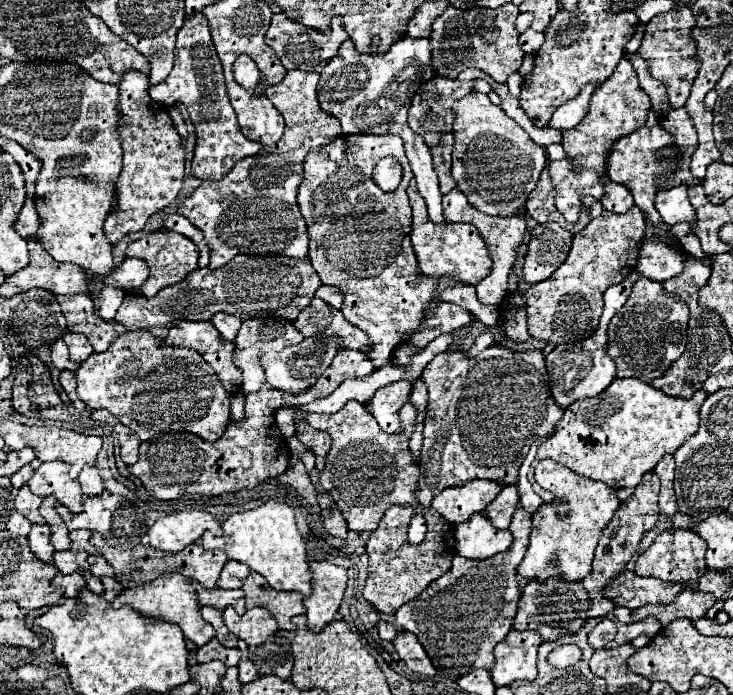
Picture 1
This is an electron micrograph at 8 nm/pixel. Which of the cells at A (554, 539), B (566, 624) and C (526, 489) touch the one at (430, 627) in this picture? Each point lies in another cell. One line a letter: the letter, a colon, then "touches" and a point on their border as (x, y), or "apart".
A: touches (526, 548)
B: touches (515, 611)
C: touches (526, 511)

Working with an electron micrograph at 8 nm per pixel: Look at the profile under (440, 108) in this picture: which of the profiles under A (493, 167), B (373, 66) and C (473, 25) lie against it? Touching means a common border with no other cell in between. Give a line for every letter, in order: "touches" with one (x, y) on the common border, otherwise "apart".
A: touches (453, 109)
B: touches (408, 110)
C: touches (446, 77)

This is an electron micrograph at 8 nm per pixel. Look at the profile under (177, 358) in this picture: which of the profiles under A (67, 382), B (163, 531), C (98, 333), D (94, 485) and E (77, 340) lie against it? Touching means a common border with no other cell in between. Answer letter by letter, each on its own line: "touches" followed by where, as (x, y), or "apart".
A: touches (76, 390)
B: apart
C: touches (108, 346)
D: apart
E: touches (86, 358)

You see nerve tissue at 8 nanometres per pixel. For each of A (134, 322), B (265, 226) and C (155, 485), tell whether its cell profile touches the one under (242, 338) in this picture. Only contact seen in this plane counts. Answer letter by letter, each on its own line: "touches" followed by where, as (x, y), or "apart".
A: touches (269, 317)
B: apart
C: touches (256, 390)

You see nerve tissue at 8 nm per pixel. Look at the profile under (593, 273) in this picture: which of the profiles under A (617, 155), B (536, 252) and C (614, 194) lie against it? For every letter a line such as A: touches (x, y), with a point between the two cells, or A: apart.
A: touches (641, 212)
B: touches (558, 266)
C: touches (616, 212)

